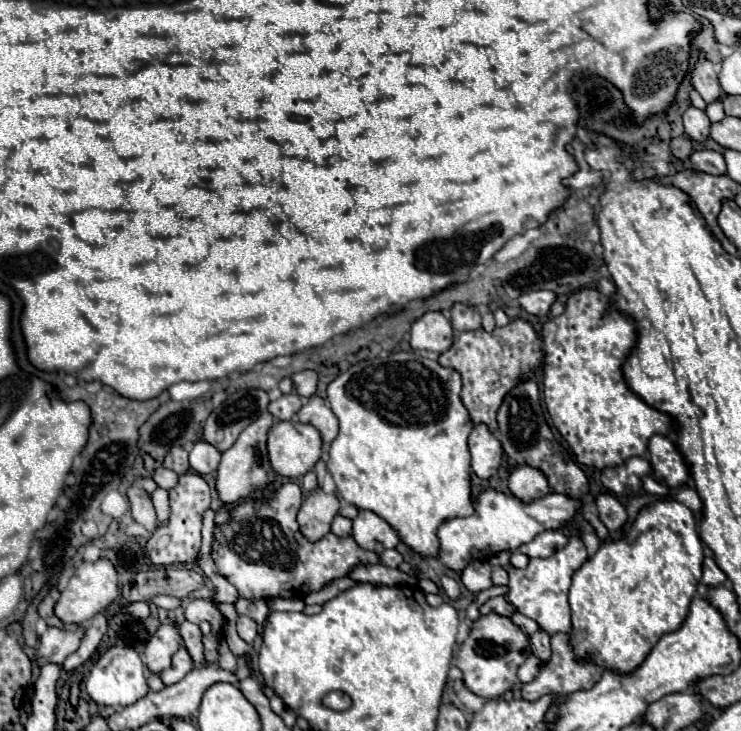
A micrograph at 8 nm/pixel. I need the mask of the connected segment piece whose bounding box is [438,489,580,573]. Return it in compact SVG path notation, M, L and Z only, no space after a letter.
M484 489L474 503L474 515L464 519L450 519L440 525L438 561L444 567L460 573L474 559L490 561L500 551L510 551L510 549L514 551L520 545L532 541L542 531L560 529L564 523L574 519L574 513L578 507L580 507L578 501L568 499L566 495L560 495L560 493L550 493L546 497L526 503L514 495L508 497L496 489Z

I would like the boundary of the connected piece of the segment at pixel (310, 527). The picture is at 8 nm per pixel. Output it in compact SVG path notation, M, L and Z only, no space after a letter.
M316 487L298 511L302 535L310 541L318 541L320 537L324 537L330 531L330 523L338 515L338 509L340 497L336 493L324 493L320 487Z

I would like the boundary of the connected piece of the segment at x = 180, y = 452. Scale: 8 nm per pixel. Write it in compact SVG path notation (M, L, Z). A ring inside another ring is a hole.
M172 447L164 457L164 467L178 475L178 485L172 487L170 493L170 519L168 525L158 525L152 537L146 541L146 555L154 565L178 565L190 563L200 549L200 529L202 529L202 513L210 507L210 487L198 475L190 471L188 451L184 447Z

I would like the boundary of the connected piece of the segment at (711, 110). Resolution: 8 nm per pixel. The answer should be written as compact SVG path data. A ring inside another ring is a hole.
M720 97L706 105L706 115L710 117L710 121L720 121L724 117L724 109L722 109L722 99Z

